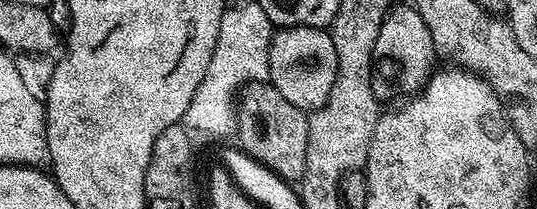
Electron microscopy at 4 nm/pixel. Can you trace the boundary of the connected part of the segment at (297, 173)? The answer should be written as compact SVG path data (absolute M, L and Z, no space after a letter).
M253 82L243 89L238 100L238 137L239 147L252 156L258 163L264 164L270 171L276 173L287 182L296 182L303 177L306 171L306 158L308 157L308 116L305 109L295 108L271 82Z

